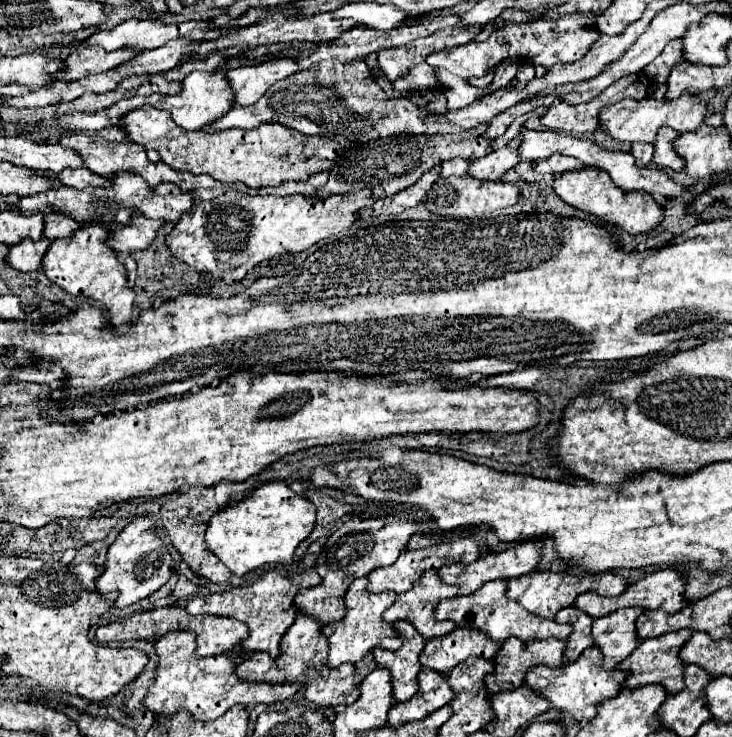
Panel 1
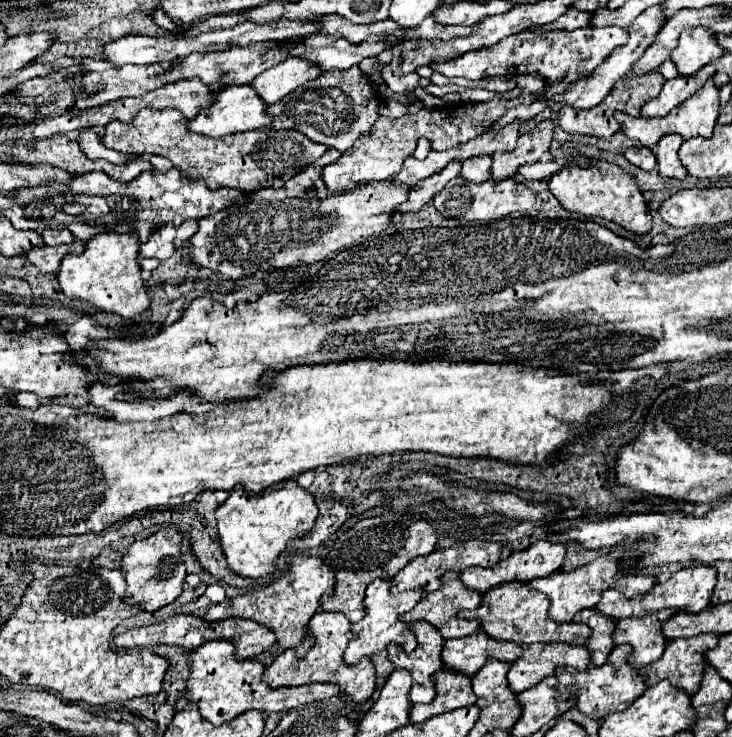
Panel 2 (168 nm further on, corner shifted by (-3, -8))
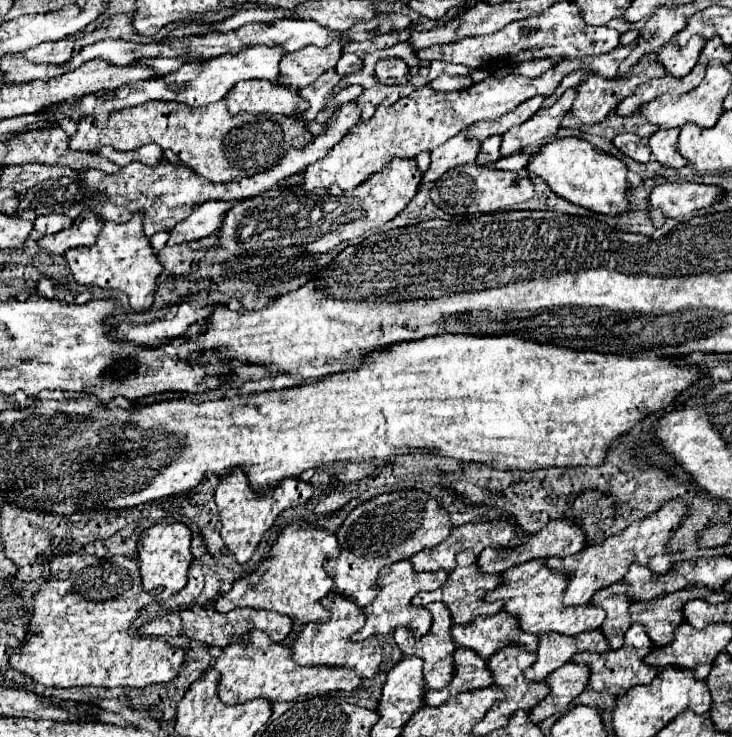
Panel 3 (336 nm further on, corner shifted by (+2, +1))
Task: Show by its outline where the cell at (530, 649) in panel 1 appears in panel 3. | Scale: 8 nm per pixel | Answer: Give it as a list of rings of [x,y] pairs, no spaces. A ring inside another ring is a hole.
[[[601,630],[579,632],[577,636],[545,632],[545,634],[539,636],[537,662],[525,670],[525,678],[533,680],[533,682],[541,682],[553,670],[557,670],[563,664],[567,664],[573,654],[585,652],[585,650],[591,650],[591,652],[609,650],[607,640],[601,634]]]

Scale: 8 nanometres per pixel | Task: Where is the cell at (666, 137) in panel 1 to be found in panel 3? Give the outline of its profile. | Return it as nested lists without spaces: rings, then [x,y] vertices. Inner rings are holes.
[[[679,128],[673,130],[657,130],[651,138],[649,138],[649,148],[655,154],[657,162],[661,162],[667,168],[683,168],[687,164],[687,160],[677,152],[677,136],[679,136]]]

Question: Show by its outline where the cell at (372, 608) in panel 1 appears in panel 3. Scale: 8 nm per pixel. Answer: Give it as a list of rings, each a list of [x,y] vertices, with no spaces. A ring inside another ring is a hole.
[[[401,560],[401,562],[395,562],[391,566],[381,568],[381,572],[377,576],[379,596],[369,606],[363,608],[363,614],[365,614],[367,622],[365,622],[363,630],[359,630],[351,636],[351,640],[353,642],[363,642],[365,638],[377,636],[379,632],[381,632],[381,636],[385,636],[391,630],[395,630],[397,626],[409,628],[415,634],[415,638],[425,636],[429,626],[431,626],[431,614],[425,608],[413,606],[411,598],[421,590],[437,590],[443,584],[445,578],[447,578],[447,574],[443,574],[443,572],[415,572],[413,566],[409,564],[409,560]]]

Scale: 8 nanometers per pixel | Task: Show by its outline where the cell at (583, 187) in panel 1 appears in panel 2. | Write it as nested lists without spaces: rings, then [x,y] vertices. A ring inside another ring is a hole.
[[[592,159],[590,167],[586,169],[580,167],[578,163],[564,165],[562,171],[550,177],[548,189],[562,203],[564,209],[580,213],[584,217],[610,219],[638,235],[648,233],[652,227],[652,215],[648,211],[646,201],[642,199],[642,193],[638,193],[636,179],[622,167],[608,163],[604,159]]]

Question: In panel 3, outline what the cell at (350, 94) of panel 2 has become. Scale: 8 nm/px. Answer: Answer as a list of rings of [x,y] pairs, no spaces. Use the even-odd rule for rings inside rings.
[[[331,68],[329,72],[323,72],[313,82],[313,86],[309,84],[309,86],[305,86],[305,88],[299,90],[301,92],[301,98],[309,104],[309,108],[305,112],[301,112],[301,120],[303,122],[315,122],[317,114],[325,108],[331,92],[339,84],[339,80],[341,80],[341,76],[335,72],[335,68]]]

